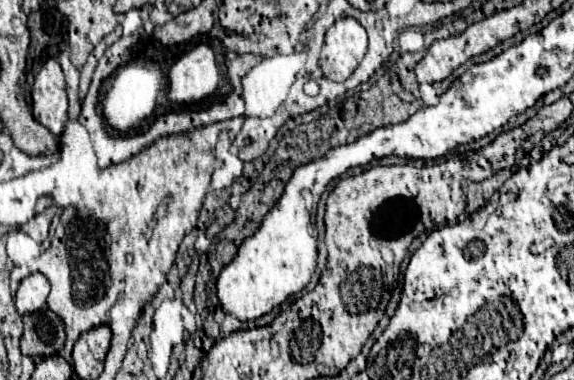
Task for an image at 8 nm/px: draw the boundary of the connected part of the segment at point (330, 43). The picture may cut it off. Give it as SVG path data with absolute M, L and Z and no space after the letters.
M339 18L325 34L319 66L329 80L343 82L367 52L367 32L357 18Z

